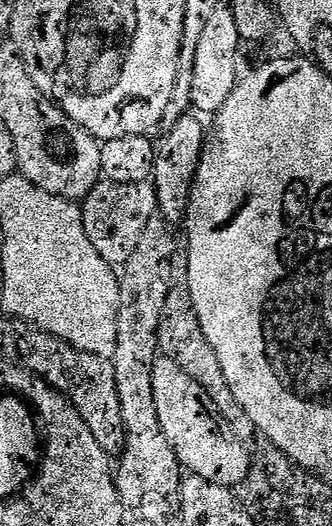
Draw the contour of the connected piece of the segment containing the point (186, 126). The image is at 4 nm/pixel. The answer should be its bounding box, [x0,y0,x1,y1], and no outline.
[152,113,206,225]

